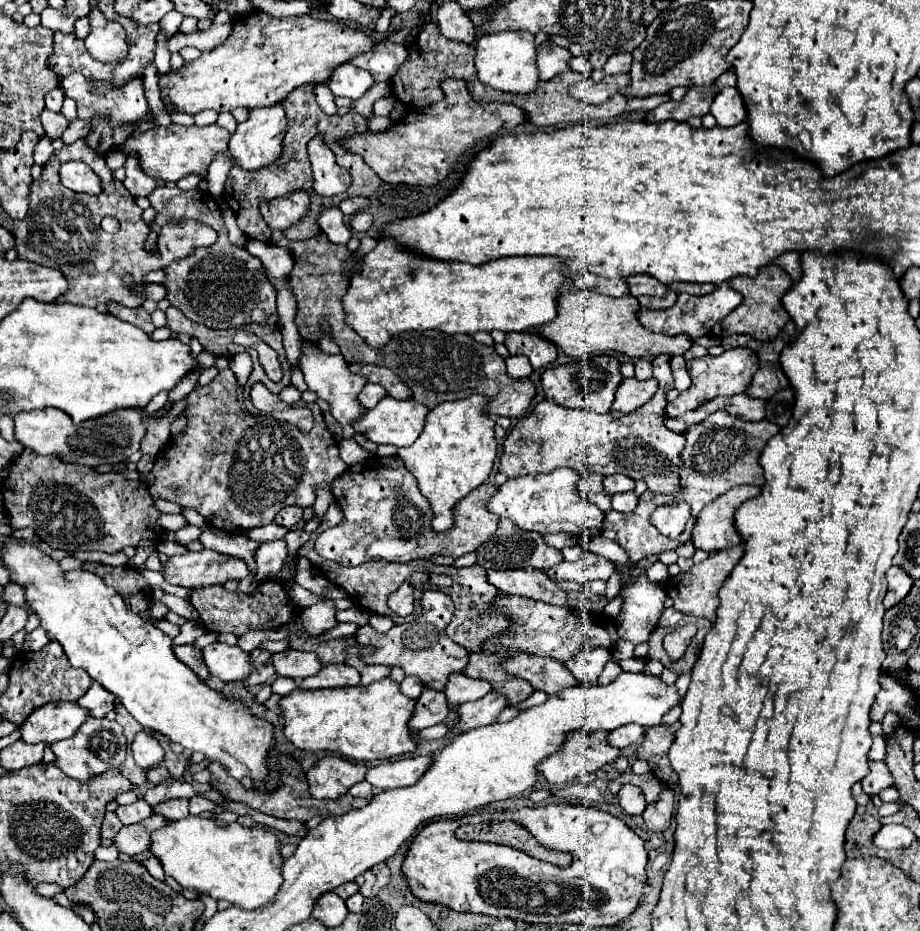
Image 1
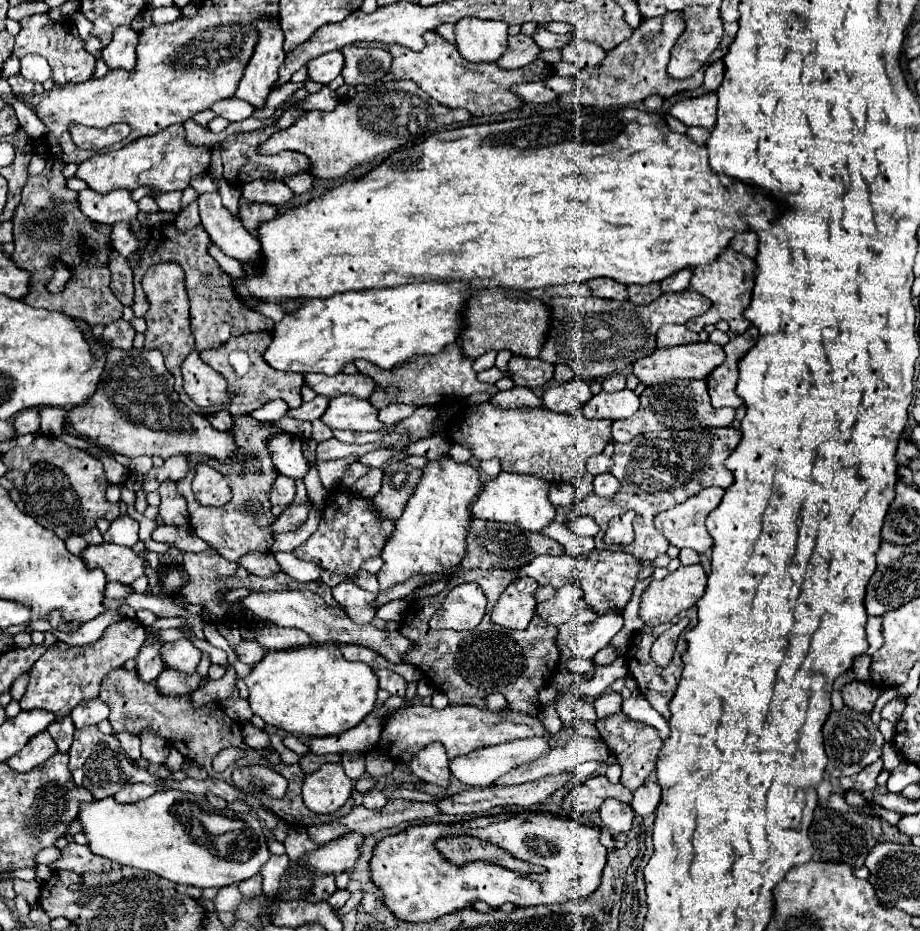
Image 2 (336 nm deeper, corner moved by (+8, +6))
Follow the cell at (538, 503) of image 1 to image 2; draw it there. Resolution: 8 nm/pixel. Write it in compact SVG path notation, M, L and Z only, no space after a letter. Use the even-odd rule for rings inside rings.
M500 472L498 478L488 480L478 494L478 498L472 504L472 514L482 520L494 520L494 522L508 522L522 526L532 532L542 532L546 526L552 524L556 516L556 508L548 500L548 488L550 484L538 476L532 474L506 474Z

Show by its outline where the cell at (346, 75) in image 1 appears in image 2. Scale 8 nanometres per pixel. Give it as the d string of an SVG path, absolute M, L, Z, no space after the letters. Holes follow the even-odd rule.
M328 52L328 54L322 54L314 60L310 60L306 66L308 66L308 76L314 82L328 84L336 76L340 76L340 72L344 68L344 56L342 56L342 52Z

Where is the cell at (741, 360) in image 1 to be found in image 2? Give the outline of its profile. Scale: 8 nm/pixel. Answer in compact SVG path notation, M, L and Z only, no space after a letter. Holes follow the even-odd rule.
M696 342L696 344L684 344L674 348L658 348L650 356L634 362L634 374L644 382L646 386L662 384L668 380L706 380L712 370L716 370L726 360L726 354L722 346L716 346L712 342Z

